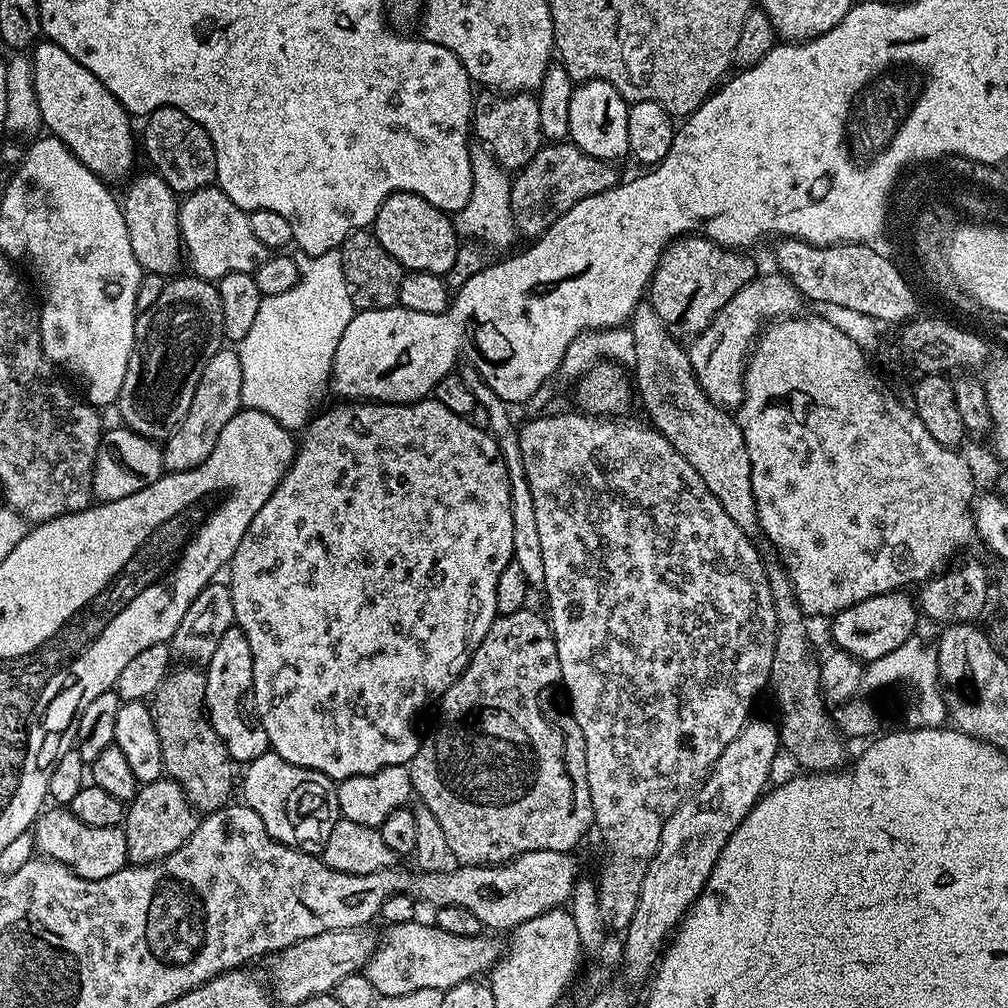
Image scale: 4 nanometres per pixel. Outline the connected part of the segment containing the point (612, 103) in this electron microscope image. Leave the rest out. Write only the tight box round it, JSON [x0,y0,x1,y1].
[568,80,630,162]

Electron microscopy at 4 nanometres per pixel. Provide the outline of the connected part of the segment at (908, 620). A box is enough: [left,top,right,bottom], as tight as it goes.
[830,590,918,662]

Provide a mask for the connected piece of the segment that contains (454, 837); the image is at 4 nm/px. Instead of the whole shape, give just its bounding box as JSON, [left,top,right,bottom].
[407,608,593,865]

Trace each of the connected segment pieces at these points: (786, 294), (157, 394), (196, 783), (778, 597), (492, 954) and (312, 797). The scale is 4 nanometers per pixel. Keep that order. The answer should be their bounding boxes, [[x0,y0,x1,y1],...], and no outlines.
[[687,274,801,410],[118,275,224,442],[150,662,234,813],[767,566,846,773],[366,920,502,996],[243,750,341,853]]

